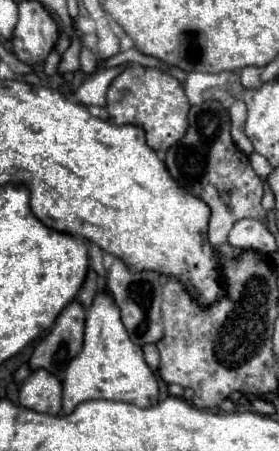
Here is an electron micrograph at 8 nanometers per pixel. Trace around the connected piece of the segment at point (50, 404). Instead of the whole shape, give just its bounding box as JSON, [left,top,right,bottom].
[18,371,62,415]

